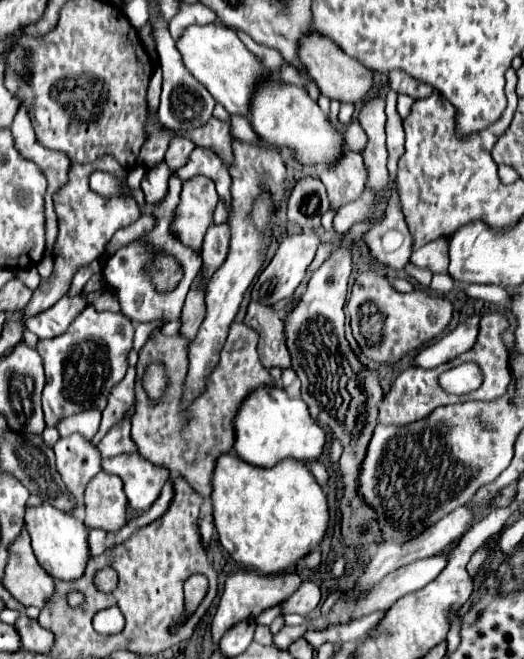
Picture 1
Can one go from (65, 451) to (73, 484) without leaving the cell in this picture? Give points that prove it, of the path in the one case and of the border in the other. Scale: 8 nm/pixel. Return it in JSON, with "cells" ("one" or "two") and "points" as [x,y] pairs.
{"cells":"one","points":[[77,465]]}

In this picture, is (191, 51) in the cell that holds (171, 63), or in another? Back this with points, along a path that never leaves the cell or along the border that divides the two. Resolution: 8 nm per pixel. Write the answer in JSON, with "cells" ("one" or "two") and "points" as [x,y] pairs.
{"cells":"two","points":[[175,40],[175,48],[179,51],[184,67],[208,89],[214,96],[217,104]]}

